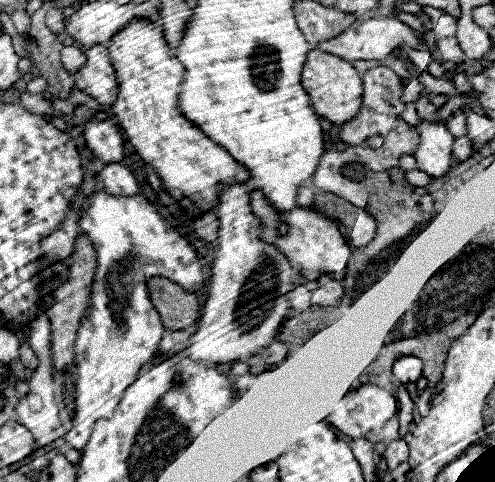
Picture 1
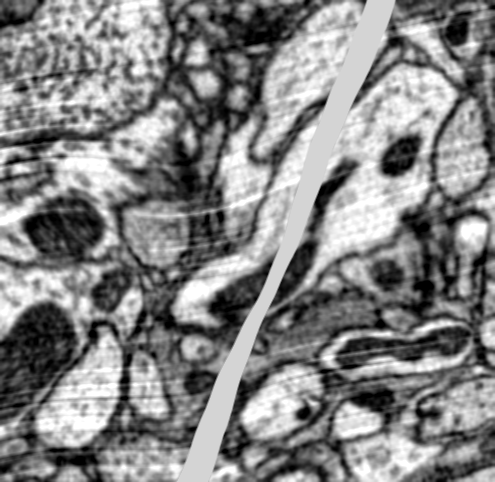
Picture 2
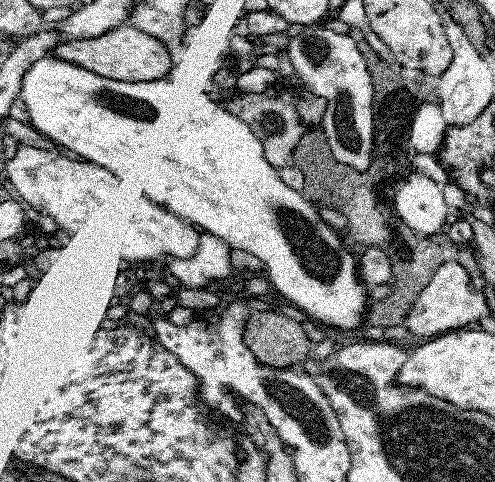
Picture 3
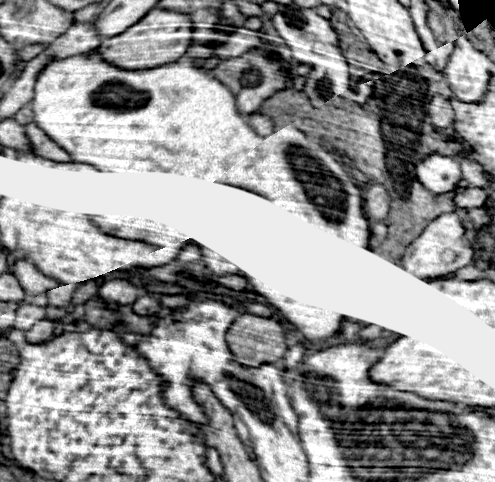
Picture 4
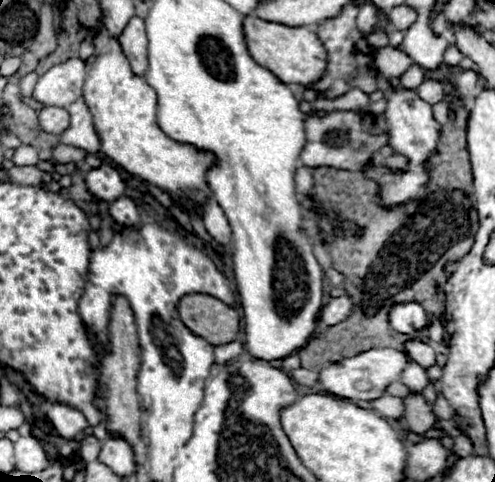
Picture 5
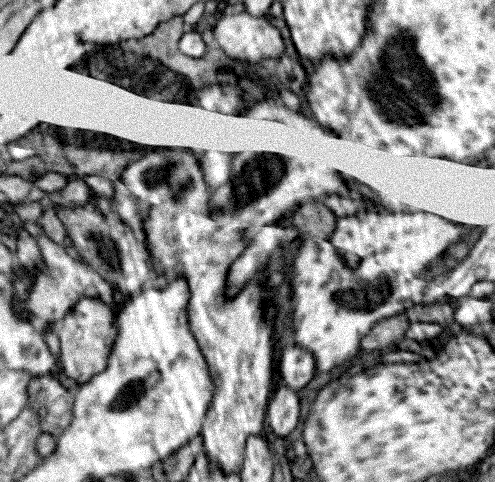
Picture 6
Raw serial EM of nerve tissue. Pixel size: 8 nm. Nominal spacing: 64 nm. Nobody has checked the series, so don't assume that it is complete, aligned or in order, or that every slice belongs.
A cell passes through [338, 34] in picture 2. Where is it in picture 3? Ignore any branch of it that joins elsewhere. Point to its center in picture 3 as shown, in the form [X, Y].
[83, 195]

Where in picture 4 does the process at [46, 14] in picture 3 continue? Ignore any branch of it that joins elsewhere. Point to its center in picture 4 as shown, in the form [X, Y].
[87, 13]

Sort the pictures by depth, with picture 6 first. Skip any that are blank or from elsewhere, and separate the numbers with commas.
6, 1, 5, 4, 3, 2

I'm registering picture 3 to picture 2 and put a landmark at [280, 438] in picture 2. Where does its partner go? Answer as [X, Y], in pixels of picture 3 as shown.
[440, 194]

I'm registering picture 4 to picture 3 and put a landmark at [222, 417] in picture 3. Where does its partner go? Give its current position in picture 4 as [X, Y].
[195, 422]

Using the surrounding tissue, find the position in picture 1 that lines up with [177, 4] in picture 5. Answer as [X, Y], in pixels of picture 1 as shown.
[243, 4]

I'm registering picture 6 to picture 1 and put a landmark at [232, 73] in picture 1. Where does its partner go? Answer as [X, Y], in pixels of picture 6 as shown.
[165, 399]

